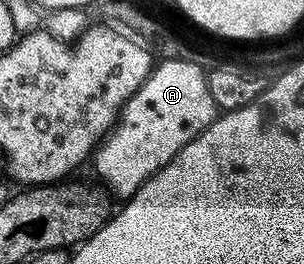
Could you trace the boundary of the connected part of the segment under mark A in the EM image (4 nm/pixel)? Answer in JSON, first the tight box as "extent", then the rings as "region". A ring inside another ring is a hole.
{"extent":[92,58,216,201],"region":[[[163,58],[151,71],[150,76],[140,85],[140,89],[126,103],[113,131],[94,148],[92,164],[97,178],[104,184],[107,192],[125,201],[140,190],[152,176],[173,161],[193,139],[206,130],[216,118],[216,108],[212,93],[208,93],[207,72],[202,71],[194,59]]]}

